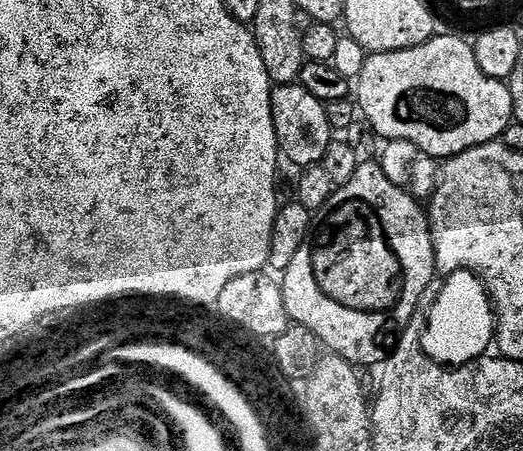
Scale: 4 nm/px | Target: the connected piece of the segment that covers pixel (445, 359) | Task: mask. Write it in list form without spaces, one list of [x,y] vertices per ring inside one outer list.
[[[458,270],[445,278],[441,296],[427,315],[421,335],[423,353],[444,368],[466,366],[484,357],[494,343],[494,307],[486,294],[486,286],[468,270]]]

